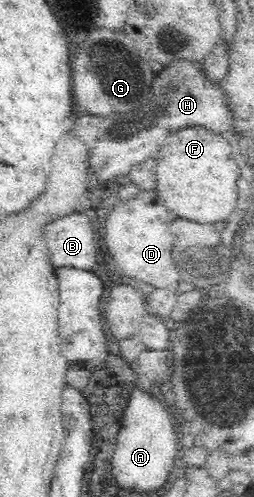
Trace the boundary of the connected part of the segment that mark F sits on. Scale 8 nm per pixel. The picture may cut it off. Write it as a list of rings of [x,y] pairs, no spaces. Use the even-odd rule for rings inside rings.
[[[200,127],[174,131],[154,157],[155,190],[171,214],[194,224],[214,224],[232,214],[236,208],[238,166],[224,137]]]

